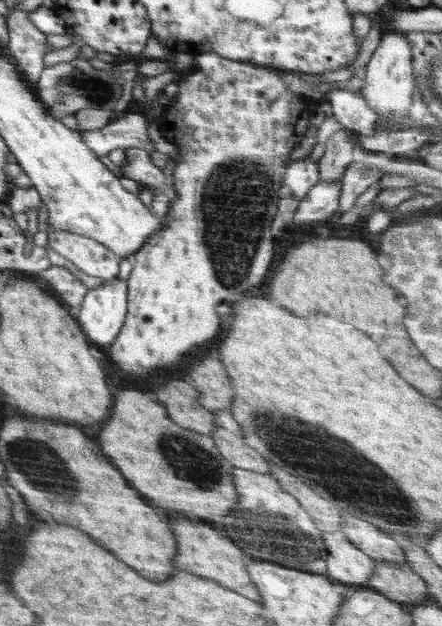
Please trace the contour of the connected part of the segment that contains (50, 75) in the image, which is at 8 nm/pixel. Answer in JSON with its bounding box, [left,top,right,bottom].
[35,57,122,119]

